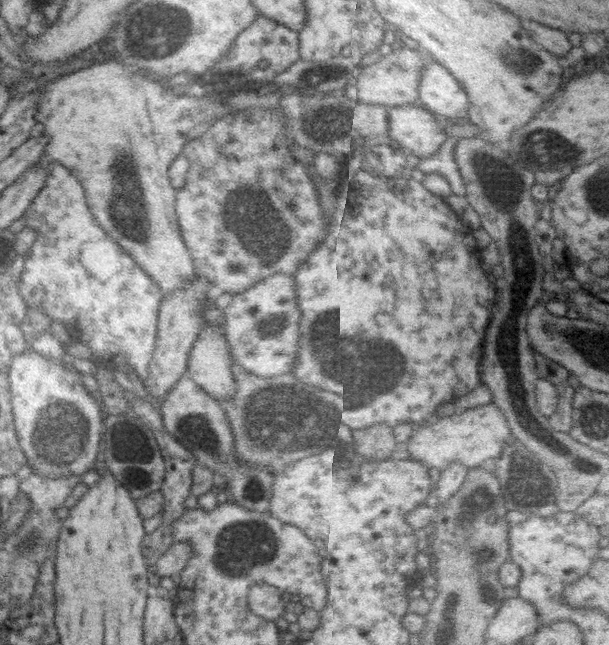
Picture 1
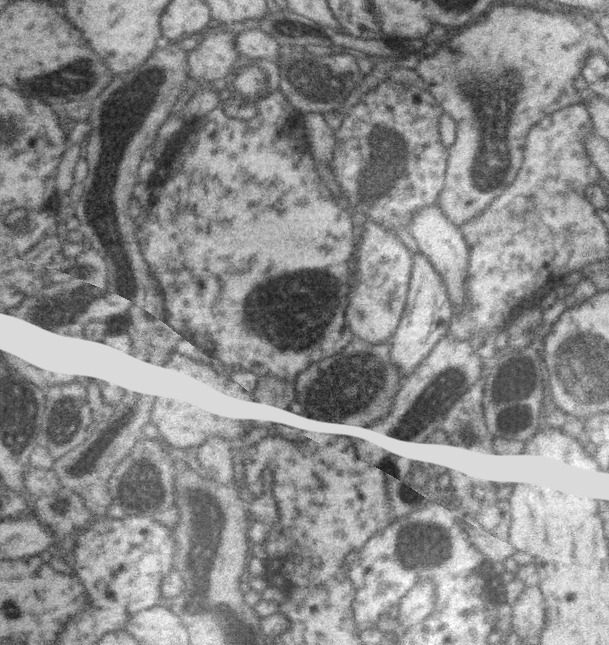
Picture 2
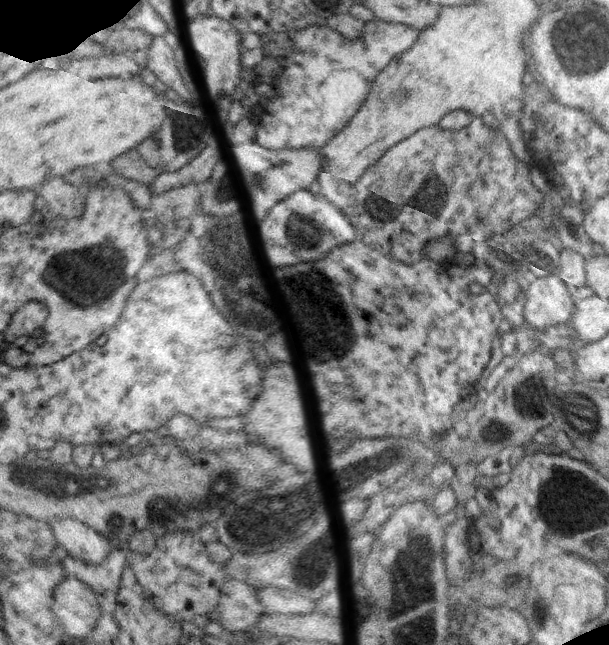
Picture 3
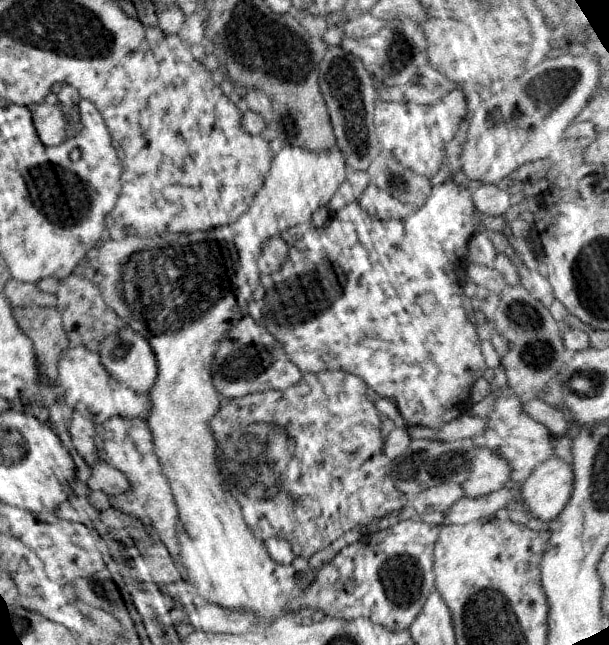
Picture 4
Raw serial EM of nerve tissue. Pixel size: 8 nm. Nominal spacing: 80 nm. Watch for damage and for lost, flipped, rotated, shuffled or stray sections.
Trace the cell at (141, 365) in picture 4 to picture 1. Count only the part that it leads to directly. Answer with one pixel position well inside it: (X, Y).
(195, 420)

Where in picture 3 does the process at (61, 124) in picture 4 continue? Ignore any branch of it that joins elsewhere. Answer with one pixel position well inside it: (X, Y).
(29, 316)

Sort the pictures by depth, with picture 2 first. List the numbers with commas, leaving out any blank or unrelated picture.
2, 1, 3, 4

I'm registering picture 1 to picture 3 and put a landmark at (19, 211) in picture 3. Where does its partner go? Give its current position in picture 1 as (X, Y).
(164, 609)

